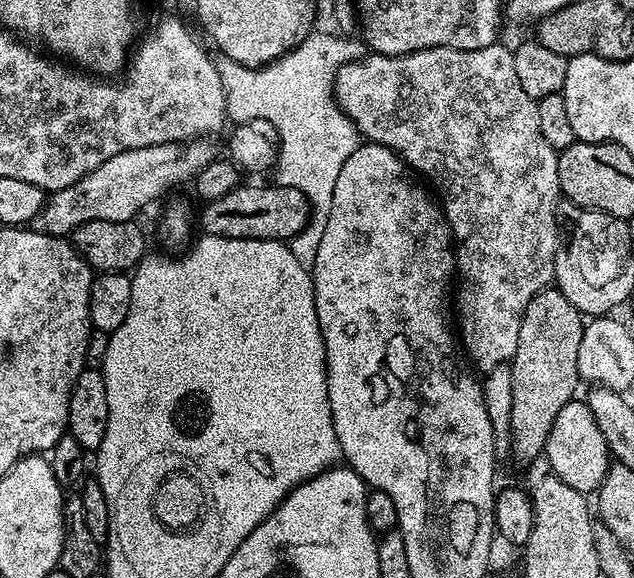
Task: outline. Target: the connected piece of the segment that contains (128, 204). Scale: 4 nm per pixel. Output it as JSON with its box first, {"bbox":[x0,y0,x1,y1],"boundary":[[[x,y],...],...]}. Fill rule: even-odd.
{"bbox":[32,139,218,236],"boundary":[[[210,139],[190,142],[168,142],[147,148],[128,149],[104,161],[87,176],[75,180],[62,190],[52,191],[46,197],[45,207],[33,218],[32,229],[44,234],[69,236],[79,224],[91,220],[112,220],[116,223],[132,221],[149,202],[149,194],[161,194],[183,182],[192,181],[198,171],[218,157],[216,146]]]}

